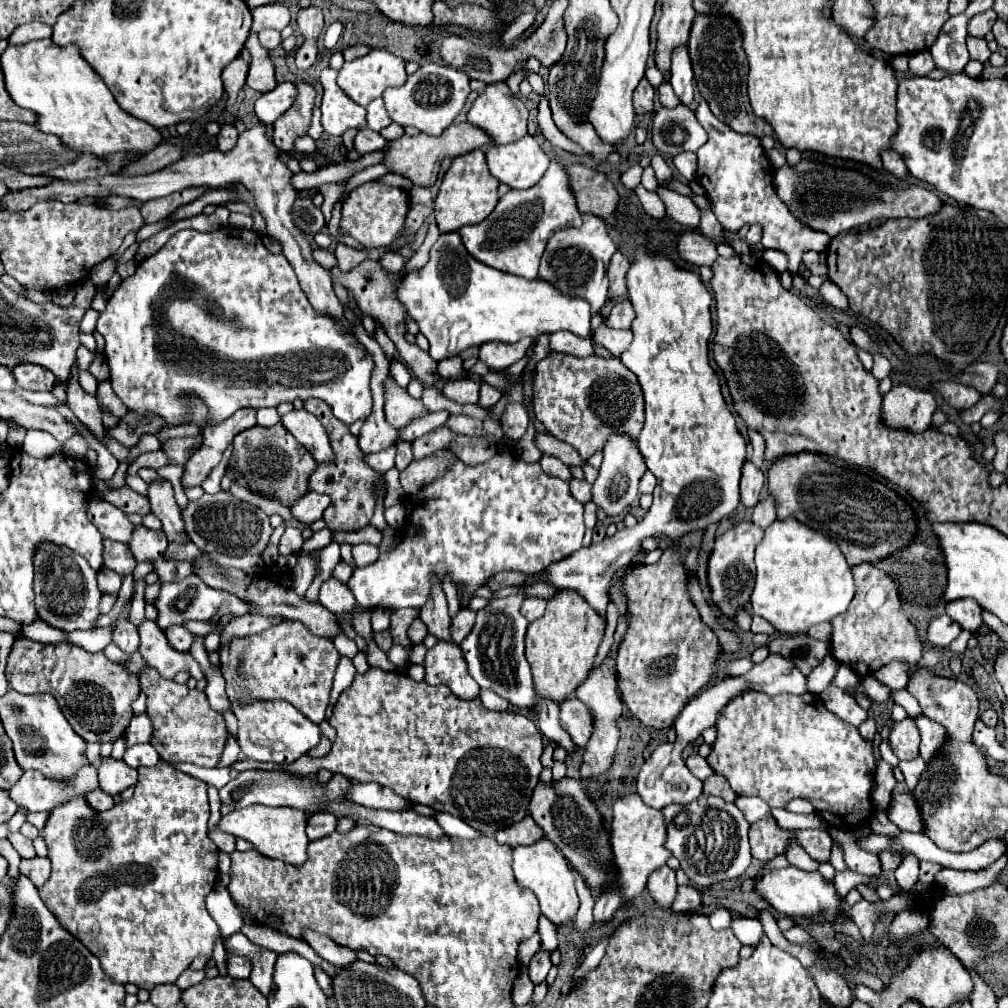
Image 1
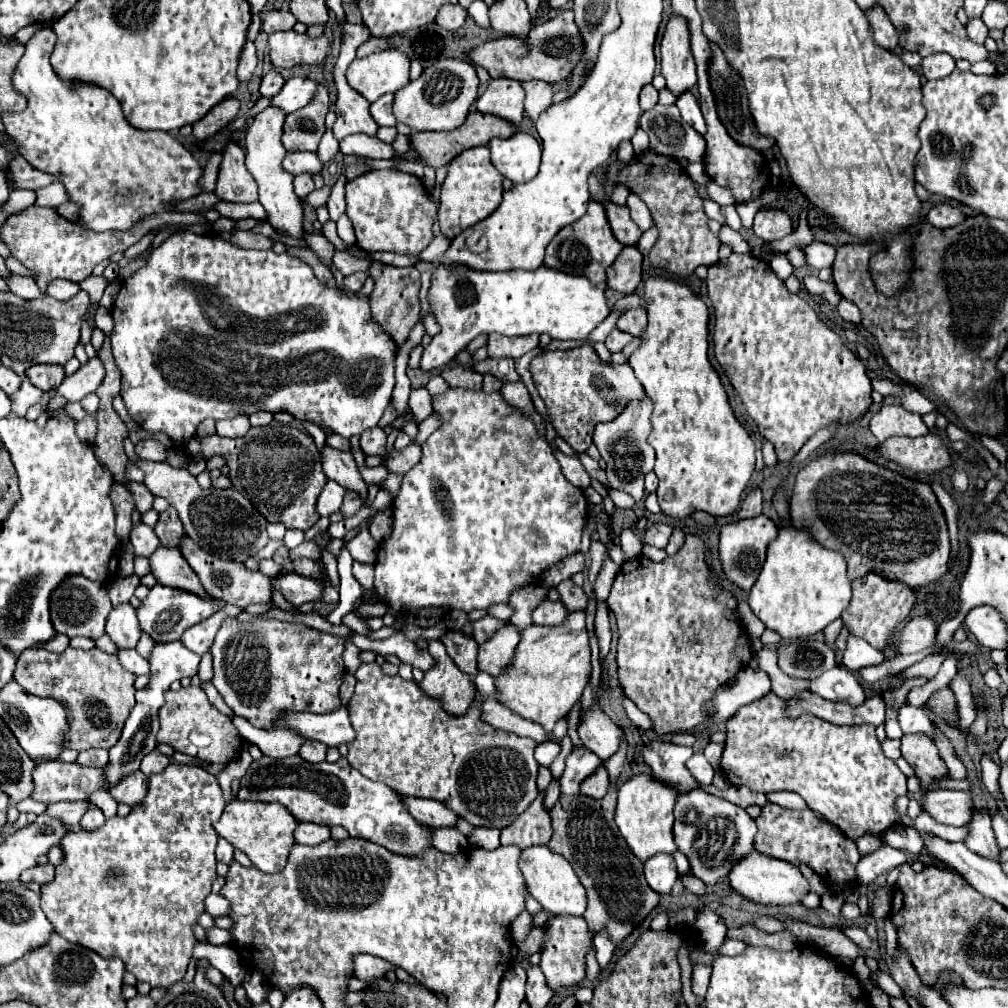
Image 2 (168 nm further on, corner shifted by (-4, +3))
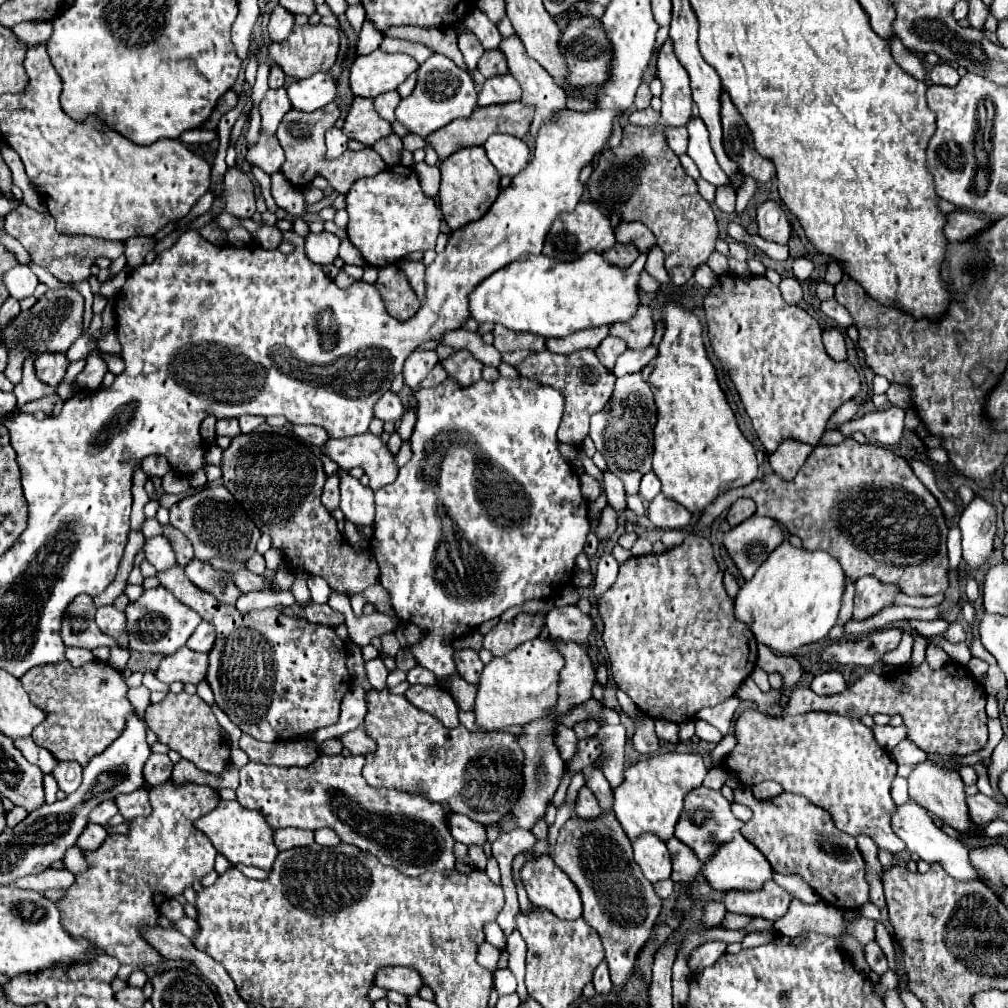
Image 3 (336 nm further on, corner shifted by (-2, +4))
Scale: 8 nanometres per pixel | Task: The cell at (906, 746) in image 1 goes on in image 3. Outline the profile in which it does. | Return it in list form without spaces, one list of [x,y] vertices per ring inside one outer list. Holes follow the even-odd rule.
[[[927,759],[919,765],[915,765],[915,769],[907,777],[907,781],[909,781],[909,797],[913,801],[917,801],[919,805],[923,805],[929,813],[939,817],[945,825],[953,827],[959,833],[971,835],[971,837],[981,837],[981,839],[987,837],[985,831],[979,829],[979,825],[975,825],[971,821],[969,807],[967,807],[967,795],[965,795],[959,771],[941,771],[941,763],[935,763],[935,761]]]

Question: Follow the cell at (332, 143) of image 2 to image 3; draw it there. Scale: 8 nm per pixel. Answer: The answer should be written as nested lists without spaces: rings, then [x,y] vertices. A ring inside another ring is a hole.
[[[337,127],[329,129],[329,131],[327,131],[327,159],[335,159],[335,157],[339,157],[341,153],[345,153],[347,141],[349,141],[349,139],[345,137],[345,133],[343,133],[341,129],[337,129]]]

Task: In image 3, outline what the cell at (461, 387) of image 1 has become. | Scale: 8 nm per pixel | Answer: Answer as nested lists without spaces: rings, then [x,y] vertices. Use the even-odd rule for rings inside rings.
[[[467,349],[455,351],[451,357],[441,361],[441,365],[449,373],[449,377],[453,377],[459,385],[471,385],[481,379],[483,363],[475,359]]]

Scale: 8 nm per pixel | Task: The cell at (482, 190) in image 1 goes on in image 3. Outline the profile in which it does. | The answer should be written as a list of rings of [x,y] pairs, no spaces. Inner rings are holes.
[[[483,147],[461,149],[447,159],[441,159],[439,169],[441,169],[439,201],[441,201],[443,219],[447,221],[451,231],[483,217],[499,195],[499,175],[497,169],[487,161]]]

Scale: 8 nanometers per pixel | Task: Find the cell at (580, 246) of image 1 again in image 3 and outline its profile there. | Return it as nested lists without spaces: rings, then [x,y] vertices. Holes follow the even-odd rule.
[[[579,203],[575,211],[563,213],[555,219],[555,223],[551,225],[545,237],[543,255],[559,259],[559,261],[573,261],[573,259],[579,259],[587,251],[603,253],[605,247],[613,247],[613,243],[615,243],[615,235],[609,225],[609,219],[597,209],[595,203]]]

